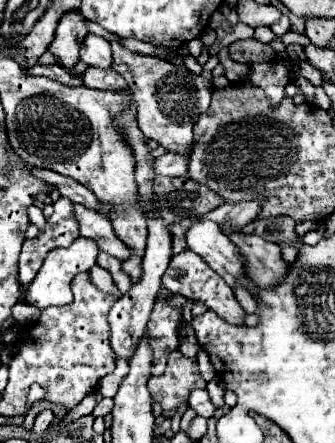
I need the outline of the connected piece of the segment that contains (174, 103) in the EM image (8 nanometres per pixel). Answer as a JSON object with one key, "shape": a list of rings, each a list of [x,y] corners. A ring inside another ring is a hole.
{"shape":[[[111,42],[113,69],[125,76],[131,94],[137,104],[137,120],[143,134],[157,140],[169,152],[183,152],[193,142],[195,120],[207,112],[213,94],[213,84],[203,74],[195,74],[185,66],[175,66],[173,62],[141,56],[125,50],[119,42]]]}

